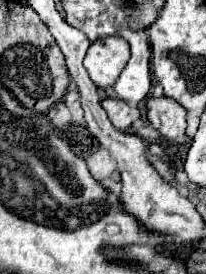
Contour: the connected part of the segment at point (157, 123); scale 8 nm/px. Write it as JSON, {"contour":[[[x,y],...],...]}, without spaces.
{"contour":[[[161,96],[161,98],[149,98],[147,100],[147,118],[151,126],[167,140],[175,140],[179,136],[185,136],[187,120],[185,120],[185,108],[181,108],[177,102]]]}

